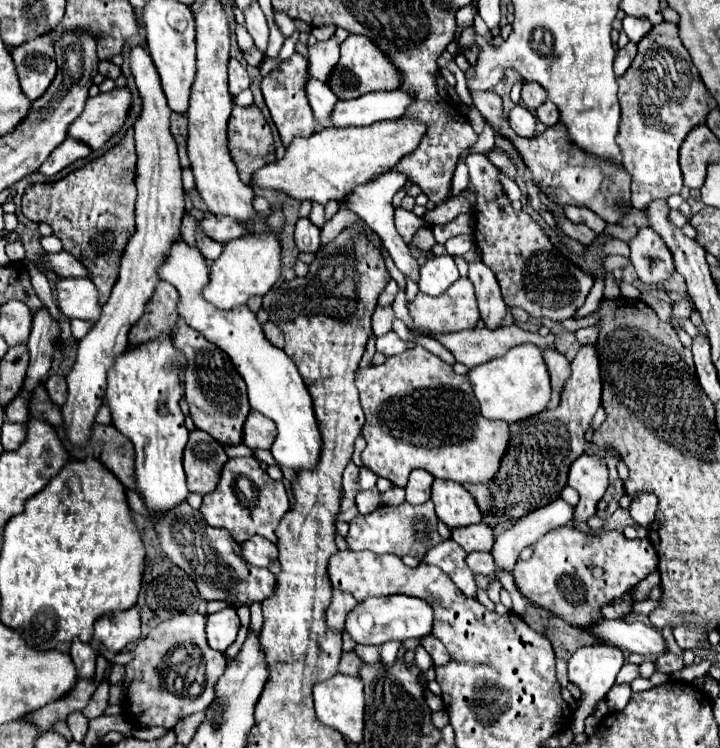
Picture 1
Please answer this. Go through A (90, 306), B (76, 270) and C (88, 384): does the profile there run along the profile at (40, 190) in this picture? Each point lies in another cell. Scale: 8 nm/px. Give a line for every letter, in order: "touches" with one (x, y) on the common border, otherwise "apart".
A: touches (97, 289)
B: touches (78, 260)
C: touches (134, 215)

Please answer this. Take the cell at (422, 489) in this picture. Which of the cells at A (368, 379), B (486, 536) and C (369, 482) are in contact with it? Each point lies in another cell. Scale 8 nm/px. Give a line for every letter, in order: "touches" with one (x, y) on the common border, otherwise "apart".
A: touches (416, 469)
B: apart
C: apart

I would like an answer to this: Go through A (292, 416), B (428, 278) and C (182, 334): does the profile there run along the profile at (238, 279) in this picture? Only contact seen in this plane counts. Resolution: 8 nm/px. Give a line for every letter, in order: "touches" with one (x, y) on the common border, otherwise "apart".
A: touches (212, 303)
B: apart
C: apart

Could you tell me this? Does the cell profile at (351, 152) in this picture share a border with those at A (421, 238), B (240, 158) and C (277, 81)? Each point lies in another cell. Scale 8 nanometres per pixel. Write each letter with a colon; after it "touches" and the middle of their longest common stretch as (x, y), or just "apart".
A: apart
B: touches (258, 169)
C: touches (300, 136)

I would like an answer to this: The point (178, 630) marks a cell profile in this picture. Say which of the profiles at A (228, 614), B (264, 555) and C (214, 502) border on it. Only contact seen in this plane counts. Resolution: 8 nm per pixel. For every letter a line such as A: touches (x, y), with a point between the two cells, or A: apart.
A: touches (207, 638)
B: apart
C: apart

